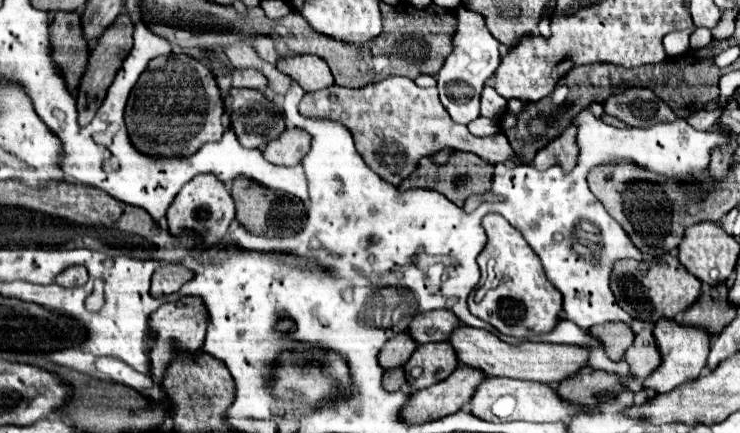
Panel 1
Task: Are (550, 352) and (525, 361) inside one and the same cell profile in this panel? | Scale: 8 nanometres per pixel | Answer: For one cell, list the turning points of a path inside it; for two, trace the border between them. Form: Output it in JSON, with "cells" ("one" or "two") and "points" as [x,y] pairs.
{"cells":"one","points":[[537,355]]}

